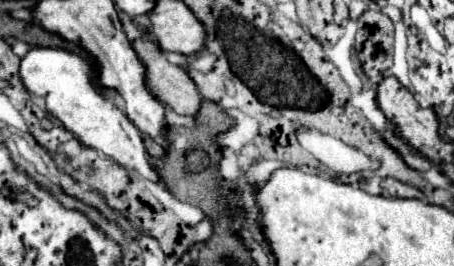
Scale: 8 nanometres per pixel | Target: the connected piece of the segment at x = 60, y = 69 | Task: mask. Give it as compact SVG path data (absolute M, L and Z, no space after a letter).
M33 46L21 58L19 76L29 94L45 100L49 116L57 118L69 132L73 132L81 140L81 144L103 152L107 158L121 164L123 168L135 170L137 174L159 182L157 170L151 164L151 156L145 150L141 132L137 132L137 128L129 124L129 118L113 102L101 96L101 92L93 84L91 66L85 58L63 48Z

